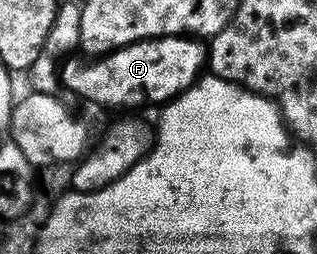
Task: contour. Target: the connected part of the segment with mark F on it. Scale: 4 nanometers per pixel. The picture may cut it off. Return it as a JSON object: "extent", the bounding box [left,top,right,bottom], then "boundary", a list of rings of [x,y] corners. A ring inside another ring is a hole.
{"extent":[60,36,208,108],"boundary":[[[157,36],[154,40],[142,40],[138,44],[118,48],[109,56],[99,56],[89,62],[74,59],[67,59],[61,69],[60,82],[64,88],[71,88],[76,95],[94,104],[107,104],[110,108],[138,108],[145,100],[162,106],[185,94],[203,75],[208,64],[208,48],[198,38]]]}

